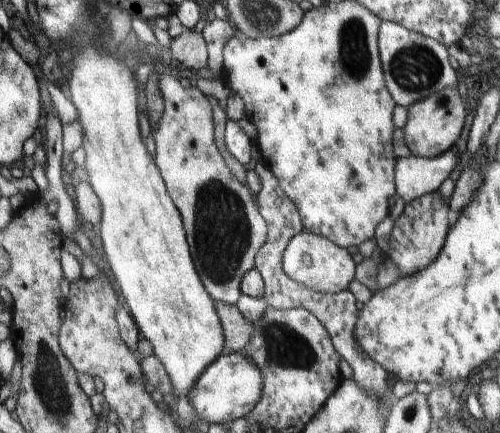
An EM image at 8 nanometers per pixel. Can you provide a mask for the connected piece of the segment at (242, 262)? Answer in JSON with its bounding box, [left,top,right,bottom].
[151,71,267,305]

